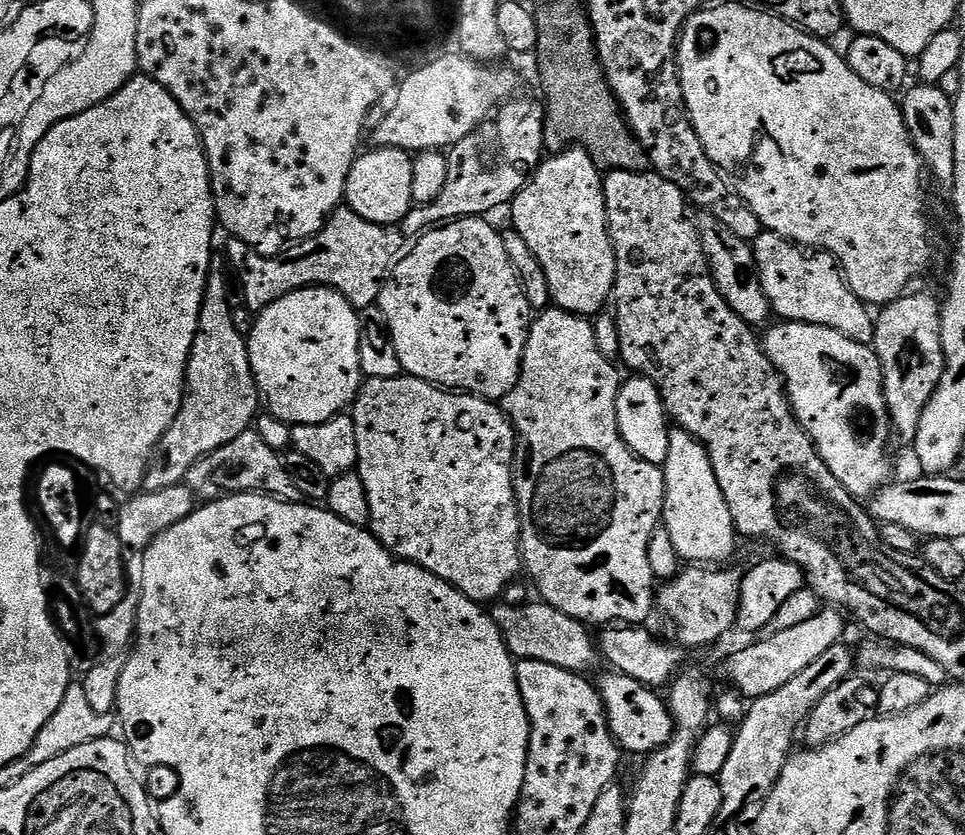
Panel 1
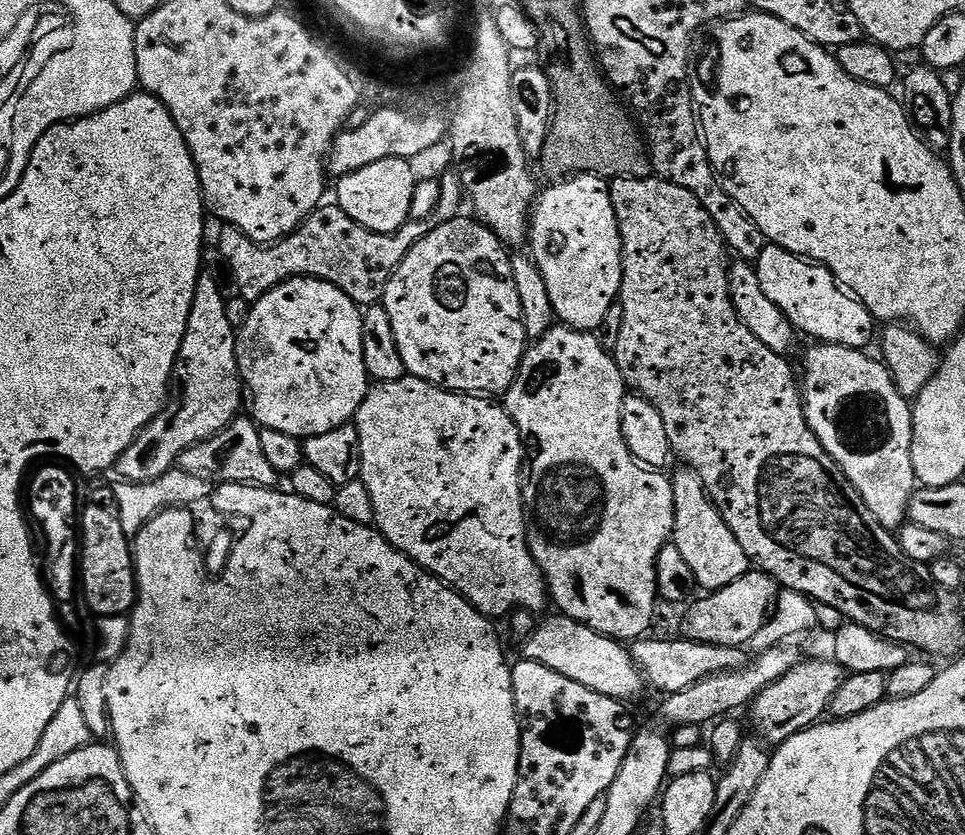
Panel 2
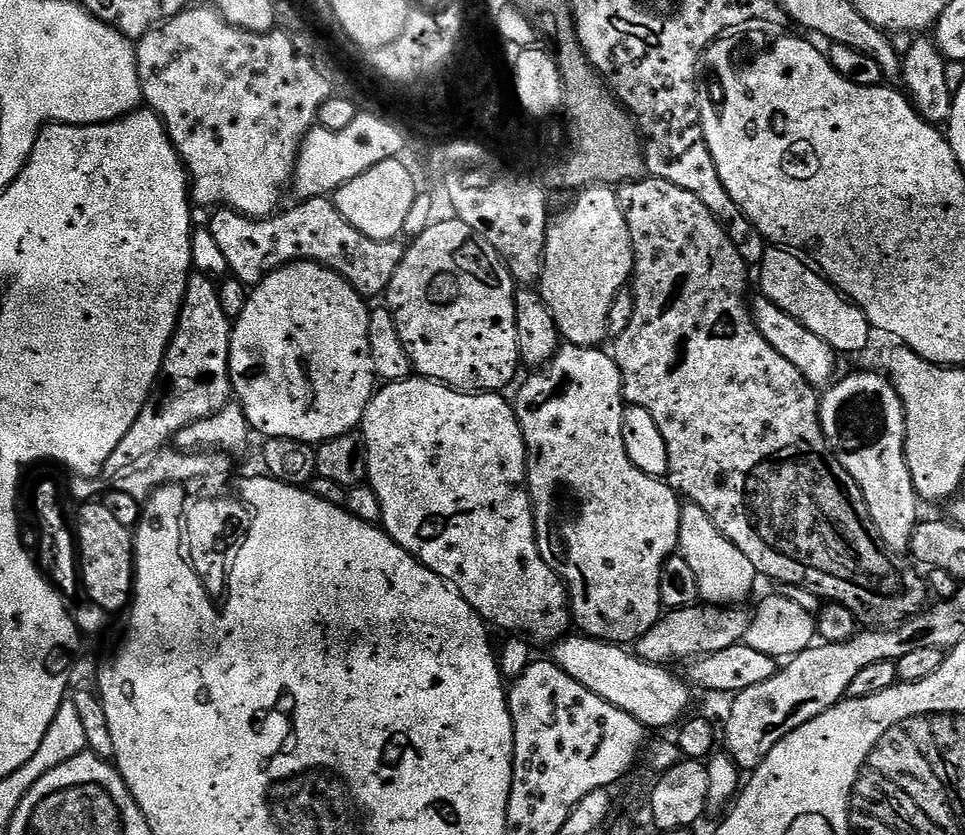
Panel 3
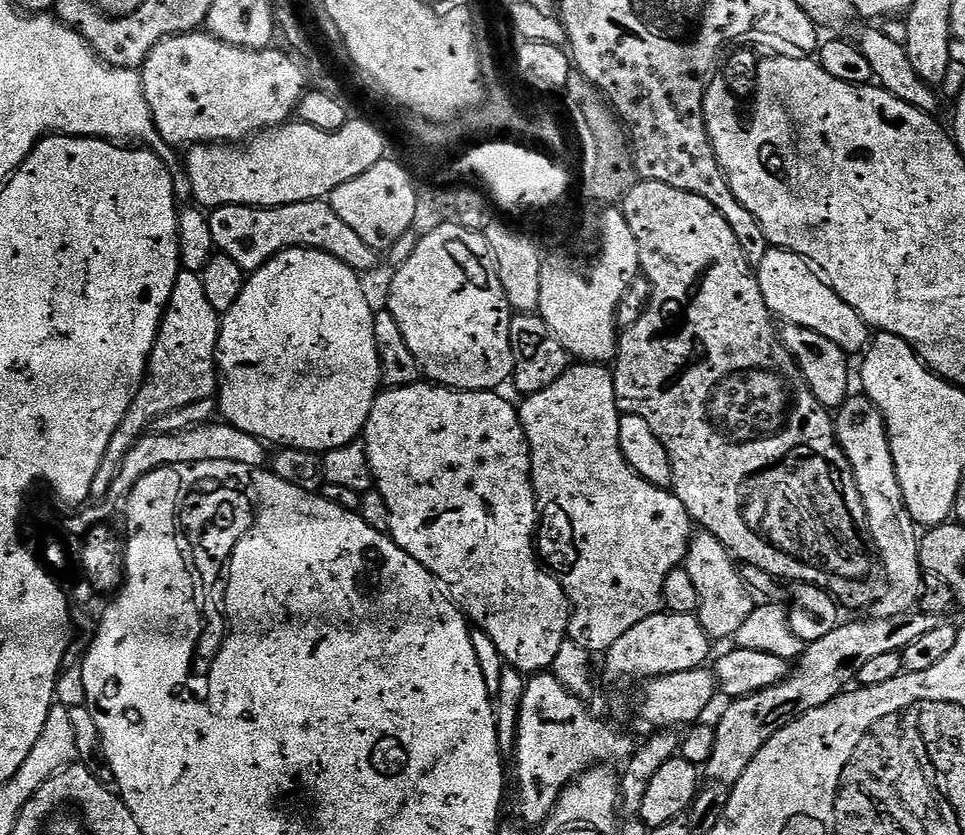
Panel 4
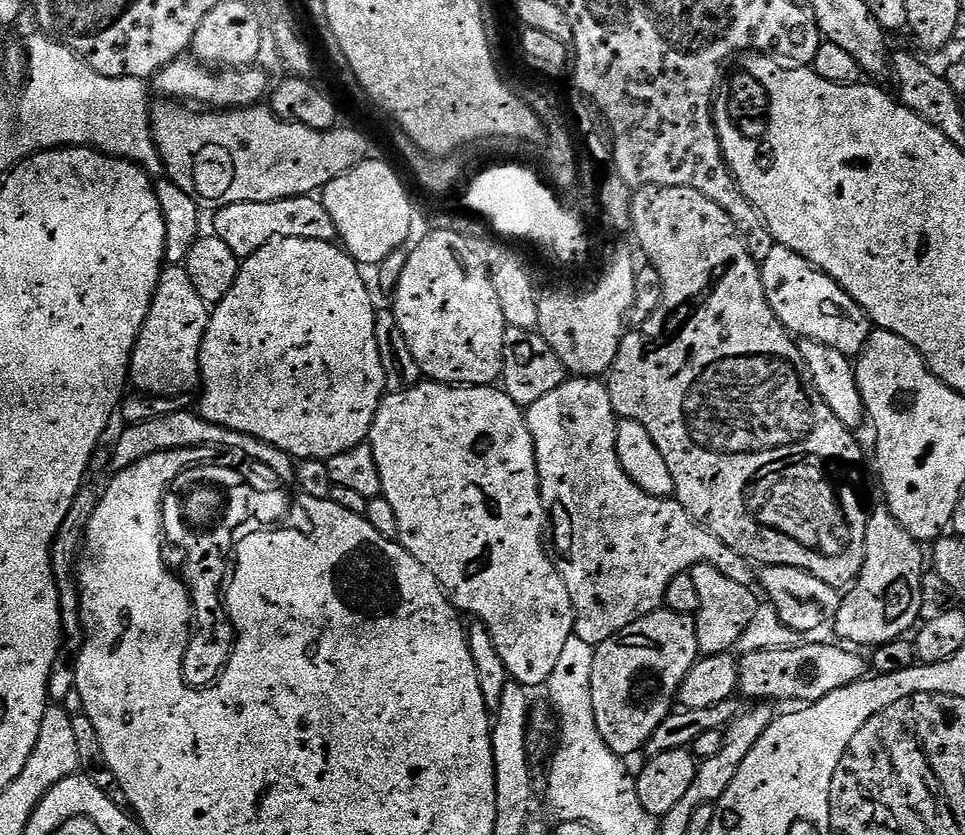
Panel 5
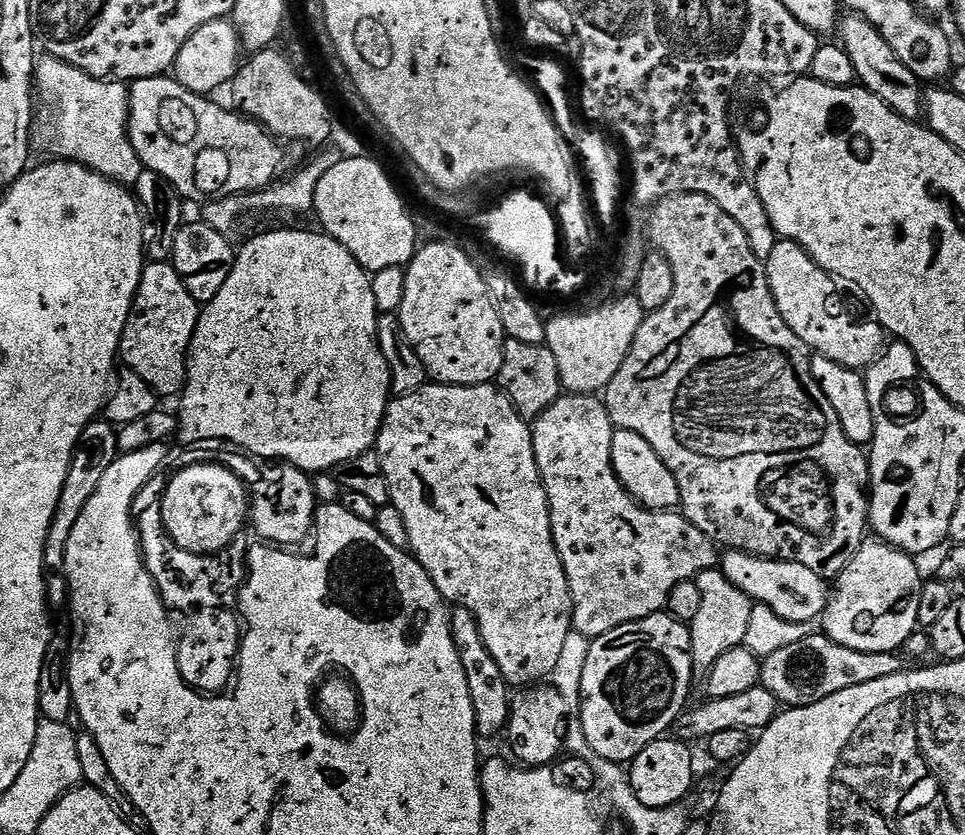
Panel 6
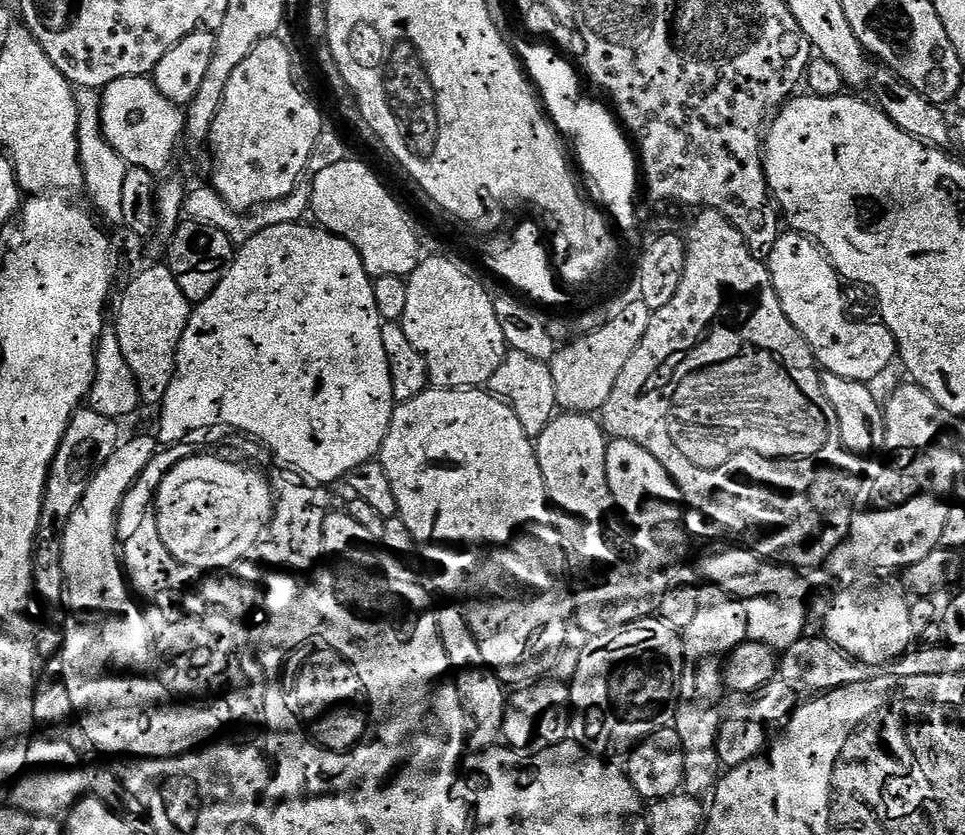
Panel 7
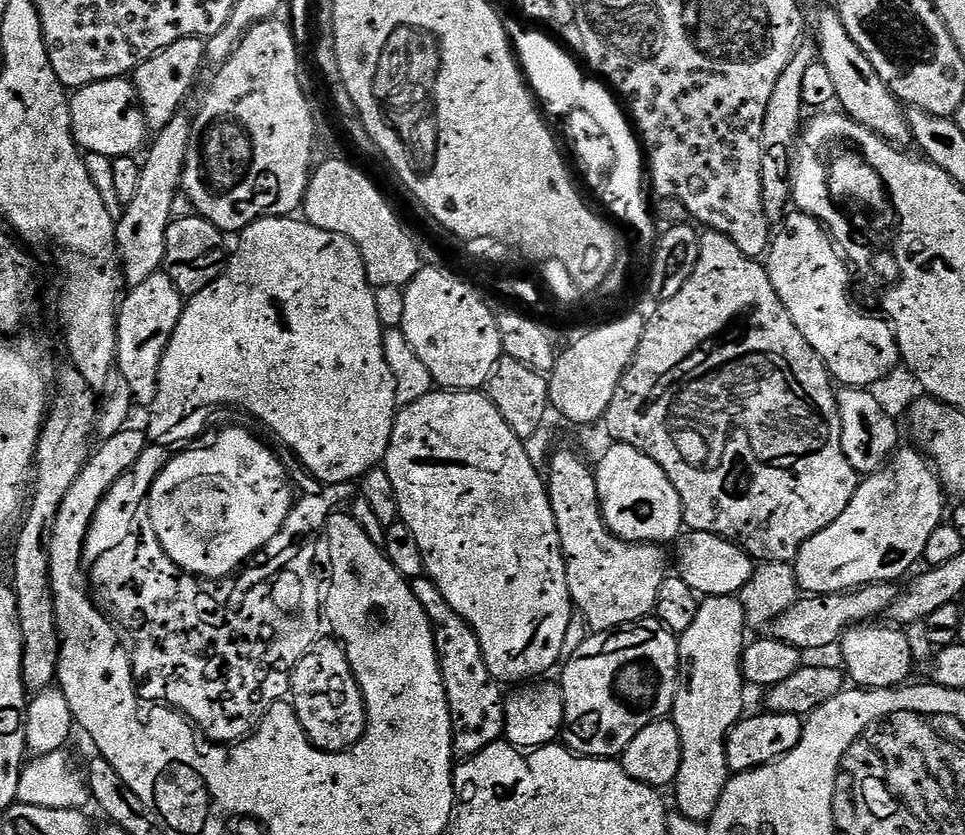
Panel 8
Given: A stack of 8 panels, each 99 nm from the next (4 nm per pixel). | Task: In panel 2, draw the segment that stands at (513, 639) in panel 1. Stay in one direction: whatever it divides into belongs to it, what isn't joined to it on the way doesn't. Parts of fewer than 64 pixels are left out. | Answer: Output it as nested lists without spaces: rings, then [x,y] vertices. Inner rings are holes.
[[[555,615],[549,620],[541,619],[536,629],[525,638],[523,659],[542,662],[542,666],[550,666],[550,670],[558,670],[558,674],[566,674],[566,678],[621,702],[629,702],[646,688],[645,678],[632,660],[631,651],[621,641],[598,634],[569,616]]]

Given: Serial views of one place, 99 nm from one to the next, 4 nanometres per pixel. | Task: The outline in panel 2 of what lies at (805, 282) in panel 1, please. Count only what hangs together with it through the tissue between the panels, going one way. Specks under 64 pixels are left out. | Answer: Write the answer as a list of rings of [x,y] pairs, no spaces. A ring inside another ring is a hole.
[[[765,243],[762,254],[754,261],[754,267],[758,274],[758,282],[762,294],[786,314],[786,318],[796,327],[797,333],[813,336],[813,341],[821,344],[841,344],[847,348],[867,349],[868,343],[878,336],[878,321],[866,310],[866,306],[857,300],[851,292],[845,290],[836,280],[836,276],[823,264],[818,264],[796,256],[793,252],[787,252],[785,248],[779,248],[776,244]]]

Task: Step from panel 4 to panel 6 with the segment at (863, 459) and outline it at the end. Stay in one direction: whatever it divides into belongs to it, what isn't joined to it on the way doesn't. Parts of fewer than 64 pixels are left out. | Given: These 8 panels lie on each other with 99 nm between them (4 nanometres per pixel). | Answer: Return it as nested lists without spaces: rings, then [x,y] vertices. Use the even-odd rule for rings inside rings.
[[[879,538],[865,539],[852,561],[841,570],[834,581],[828,605],[822,615],[823,635],[838,642],[838,646],[850,646],[850,650],[896,652],[903,649],[906,638],[910,638],[910,634],[918,628],[918,604],[922,577],[920,578],[920,568],[916,564],[919,563],[913,557],[903,552],[901,548],[895,548],[893,544],[886,544]]]

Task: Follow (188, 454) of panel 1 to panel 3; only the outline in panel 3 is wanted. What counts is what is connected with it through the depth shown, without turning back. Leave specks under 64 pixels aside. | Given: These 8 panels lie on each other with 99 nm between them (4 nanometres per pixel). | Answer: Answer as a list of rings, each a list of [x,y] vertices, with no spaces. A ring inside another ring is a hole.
[[[189,275],[180,317],[164,355],[162,379],[130,430],[126,430],[122,442],[118,442],[114,454],[106,458],[105,477],[119,477],[135,469],[149,456],[169,447],[183,427],[214,415],[230,403],[233,399],[232,380],[228,376],[231,337],[232,324],[222,312],[219,287],[208,276]]]

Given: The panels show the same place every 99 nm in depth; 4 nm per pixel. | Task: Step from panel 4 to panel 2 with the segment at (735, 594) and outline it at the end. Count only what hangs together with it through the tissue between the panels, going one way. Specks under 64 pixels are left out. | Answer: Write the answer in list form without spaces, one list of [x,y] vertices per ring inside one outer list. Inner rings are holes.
[[[680,466],[677,469],[676,476],[671,477],[674,490],[674,530],[671,543],[682,553],[682,558],[690,562],[690,570],[694,570],[697,585],[708,592],[716,592],[749,572],[750,561],[738,538],[734,538],[734,530],[726,526],[722,514],[709,498],[702,478],[698,478],[693,468]]]

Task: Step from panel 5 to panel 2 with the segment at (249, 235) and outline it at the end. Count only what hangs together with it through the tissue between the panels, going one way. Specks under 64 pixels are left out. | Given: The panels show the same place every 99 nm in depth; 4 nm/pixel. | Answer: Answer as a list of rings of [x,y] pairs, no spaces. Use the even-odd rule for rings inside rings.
[[[448,170],[448,173],[440,180],[440,201],[434,214],[430,214],[430,218],[425,220],[410,218],[396,232],[378,234],[374,230],[366,230],[366,226],[354,222],[354,218],[350,218],[350,214],[346,214],[346,210],[342,210],[339,204],[325,202],[319,208],[315,208],[285,240],[280,240],[277,244],[267,246],[255,244],[249,236],[242,234],[242,230],[227,226],[221,227],[218,251],[224,255],[224,260],[228,264],[231,283],[236,283],[235,291],[250,305],[256,304],[258,298],[262,298],[267,292],[277,288],[284,280],[292,280],[295,276],[309,276],[315,280],[325,280],[338,286],[357,306],[371,306],[383,301],[384,287],[388,285],[390,278],[406,258],[406,254],[410,254],[413,246],[422,242],[422,238],[426,238],[426,234],[430,234],[440,224],[457,219],[461,215],[460,203],[465,203],[465,200],[466,193],[464,187],[460,185],[460,177],[455,171]]]

